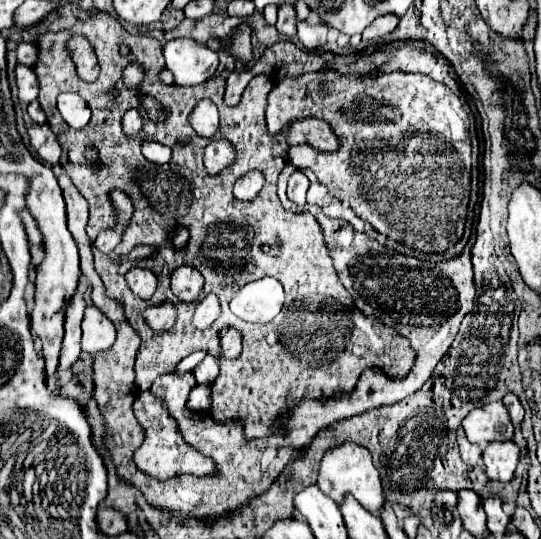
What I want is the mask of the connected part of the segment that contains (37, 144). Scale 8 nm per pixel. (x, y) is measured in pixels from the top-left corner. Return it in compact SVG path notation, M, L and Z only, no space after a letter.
M48 124L28 128L28 136L30 136L32 148L38 152L38 156L40 156L46 164L50 164L50 166L58 164L58 158L60 158L60 154L62 154L62 148L60 148L60 144L58 144L56 134L50 130Z

